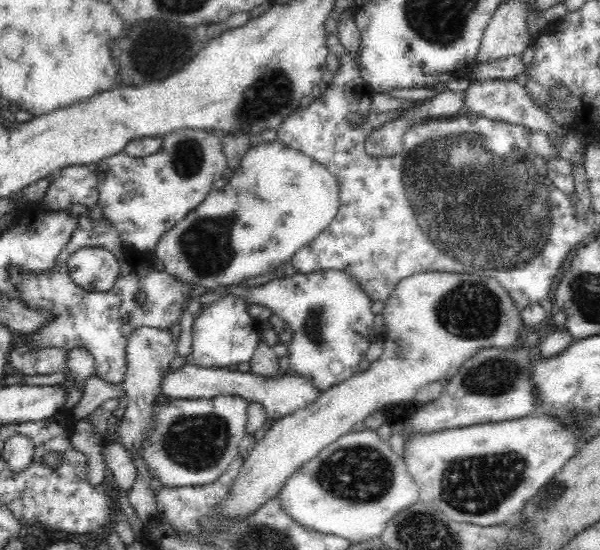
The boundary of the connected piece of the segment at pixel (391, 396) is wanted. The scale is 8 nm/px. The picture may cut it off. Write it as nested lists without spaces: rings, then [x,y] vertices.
[[[467,271],[449,272],[417,272],[395,287],[384,303],[382,313],[386,330],[383,353],[377,361],[363,372],[357,373],[328,390],[322,390],[318,400],[311,405],[299,409],[298,412],[274,420],[265,436],[256,442],[240,469],[235,483],[231,486],[231,497],[223,501],[219,514],[221,516],[247,516],[257,512],[268,500],[281,493],[283,485],[305,463],[311,461],[322,449],[332,441],[337,441],[343,434],[353,432],[354,425],[364,421],[372,413],[383,411],[390,405],[411,405],[417,390],[424,385],[449,380],[457,373],[459,367],[471,359],[481,348],[511,347],[517,344],[522,334],[519,319],[520,309],[515,307],[513,298],[496,281],[495,278],[476,276]]]

